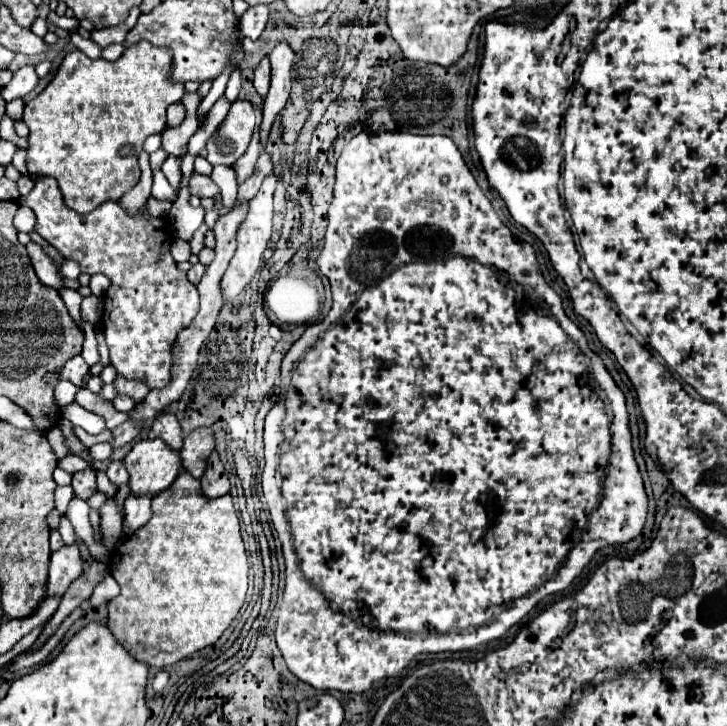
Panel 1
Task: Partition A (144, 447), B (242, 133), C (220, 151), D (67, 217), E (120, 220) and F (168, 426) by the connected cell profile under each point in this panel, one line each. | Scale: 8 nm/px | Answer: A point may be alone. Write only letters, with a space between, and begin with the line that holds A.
A
B C
D E
F

